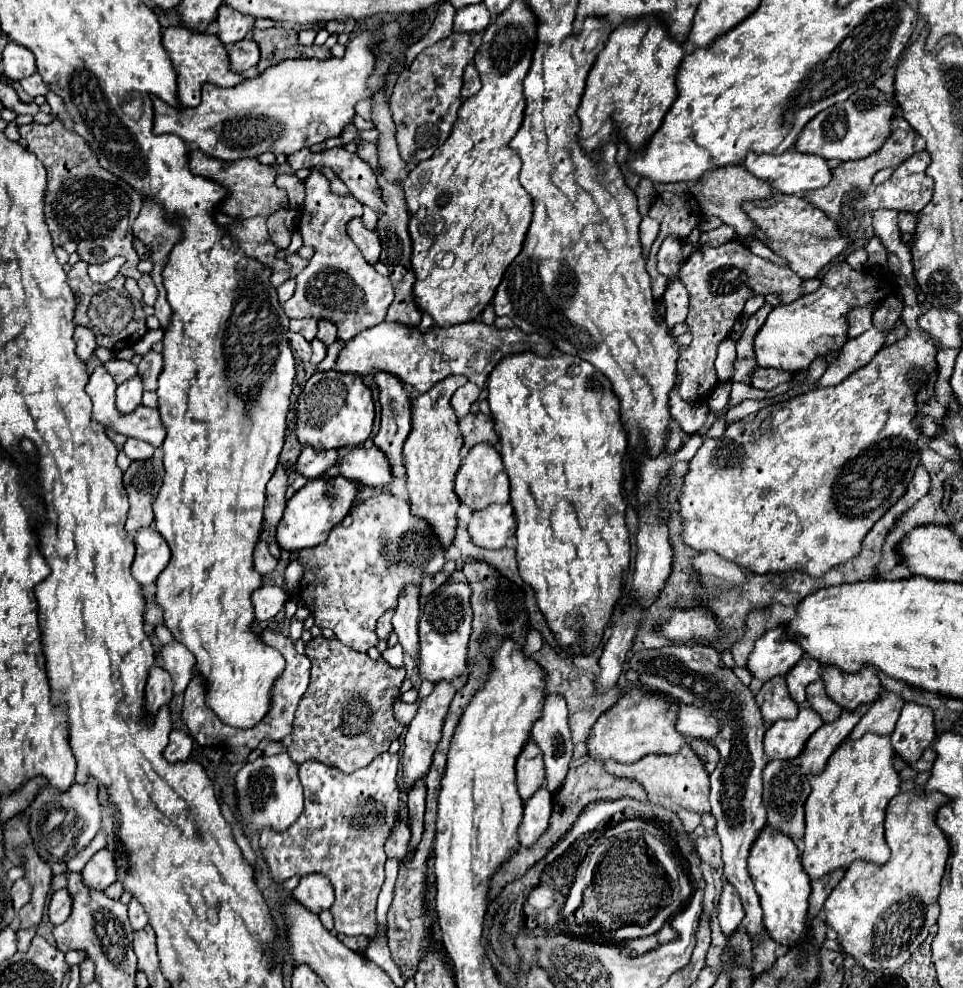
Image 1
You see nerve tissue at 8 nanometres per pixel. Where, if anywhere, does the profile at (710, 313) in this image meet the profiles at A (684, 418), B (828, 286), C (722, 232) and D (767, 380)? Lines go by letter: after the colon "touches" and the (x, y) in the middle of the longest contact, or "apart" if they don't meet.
A: touches (680, 395)
B: touches (793, 300)
C: touches (718, 245)
D: apart

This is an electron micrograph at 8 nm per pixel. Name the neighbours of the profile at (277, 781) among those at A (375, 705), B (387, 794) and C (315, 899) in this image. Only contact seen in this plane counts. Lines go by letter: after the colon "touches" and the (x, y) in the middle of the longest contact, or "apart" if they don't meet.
A: touches (291, 758)
B: touches (302, 807)
C: apart

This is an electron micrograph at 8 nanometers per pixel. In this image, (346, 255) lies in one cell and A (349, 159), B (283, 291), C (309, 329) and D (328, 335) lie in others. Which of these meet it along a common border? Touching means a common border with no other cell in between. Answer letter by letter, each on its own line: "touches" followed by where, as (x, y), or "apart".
A: touches (357, 199)
B: touches (293, 292)
C: touches (304, 317)
D: touches (333, 323)

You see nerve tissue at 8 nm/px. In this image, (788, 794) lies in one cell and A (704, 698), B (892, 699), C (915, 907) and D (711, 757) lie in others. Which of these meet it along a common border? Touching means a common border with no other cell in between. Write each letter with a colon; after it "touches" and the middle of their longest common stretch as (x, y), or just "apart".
A: touches (762, 793)
B: touches (858, 721)
C: apart
D: apart

